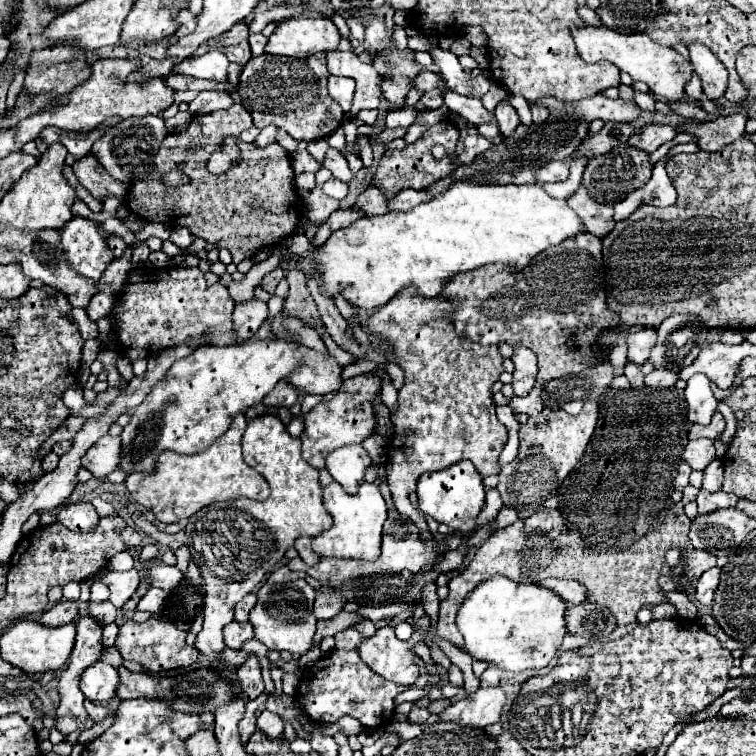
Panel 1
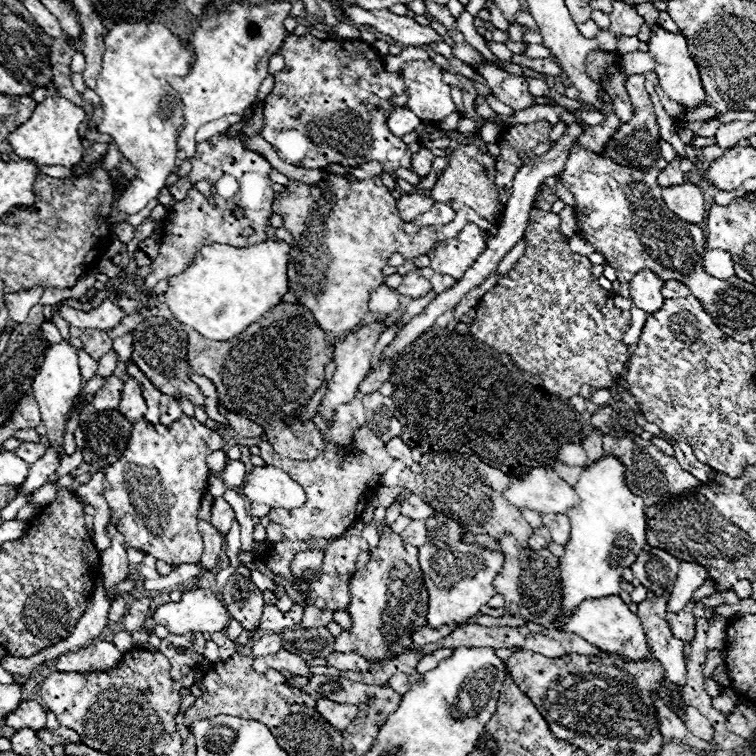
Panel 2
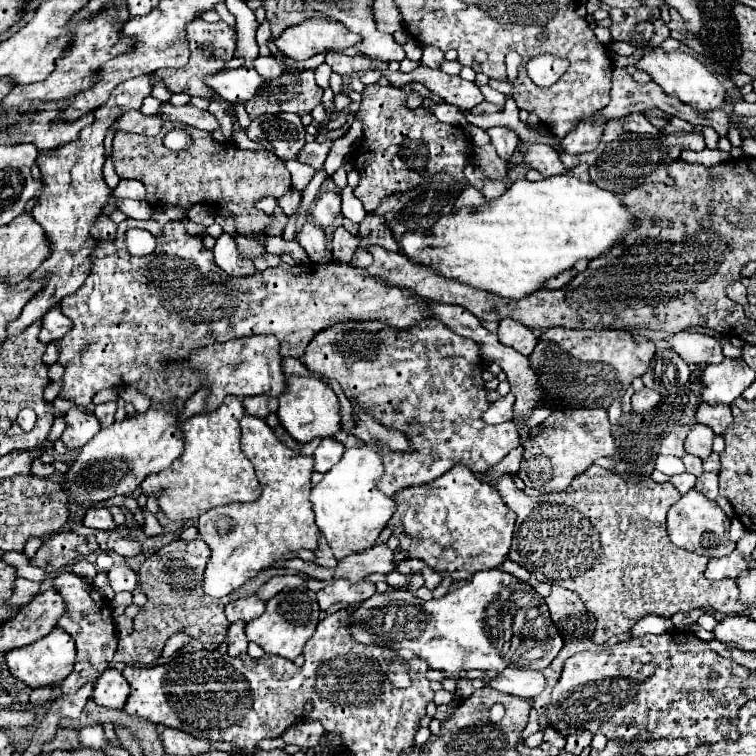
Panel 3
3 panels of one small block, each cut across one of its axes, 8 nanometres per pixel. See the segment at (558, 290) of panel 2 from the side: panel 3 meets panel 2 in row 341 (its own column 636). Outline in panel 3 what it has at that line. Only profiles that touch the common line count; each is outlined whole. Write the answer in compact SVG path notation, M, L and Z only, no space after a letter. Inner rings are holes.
M590 466L584 474L576 476L564 492L526 496L514 486L510 474L490 478L490 472L482 472L480 480L490 484L508 508L518 514L508 558L528 568L538 580L558 584L582 596L582 602L594 614L598 628L608 636L630 632L632 624L648 614L670 618L676 612L690 612L702 606L712 606L722 614L740 614L748 610L748 606L738 604L736 580L708 580L704 576L708 558L686 552L670 542L666 534L666 514L680 498L680 492L670 482L622 482L622 476L600 466Z

